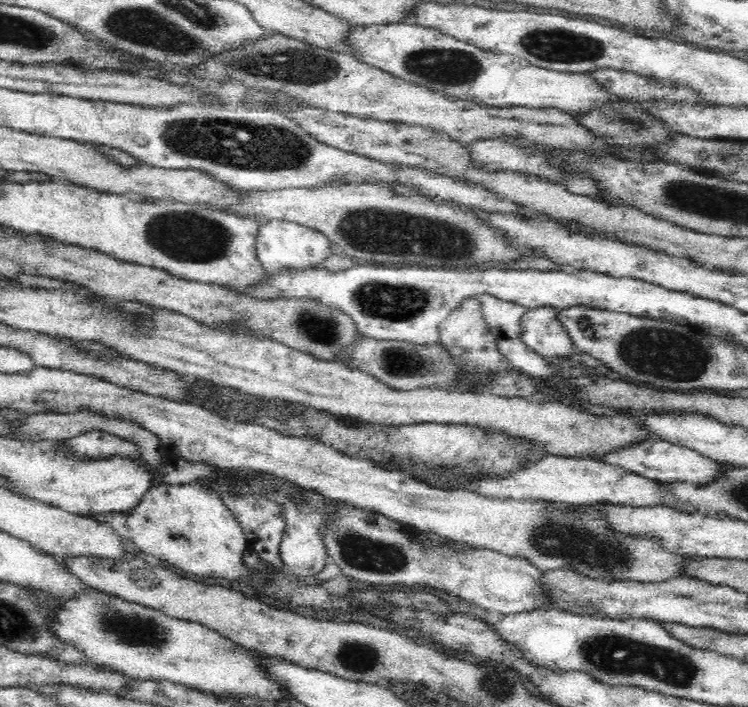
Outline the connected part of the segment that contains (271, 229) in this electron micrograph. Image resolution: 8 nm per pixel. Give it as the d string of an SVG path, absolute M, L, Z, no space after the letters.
M287 220L260 222L255 247L257 257L270 275L314 267L324 268L324 260L332 256L330 239L325 234Z

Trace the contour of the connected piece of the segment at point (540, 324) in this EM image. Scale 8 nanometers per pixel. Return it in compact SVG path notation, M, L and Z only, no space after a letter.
M542 306L527 309L520 320L520 338L530 350L547 359L564 359L573 353L572 339L564 325L558 320L557 309L554 307Z

